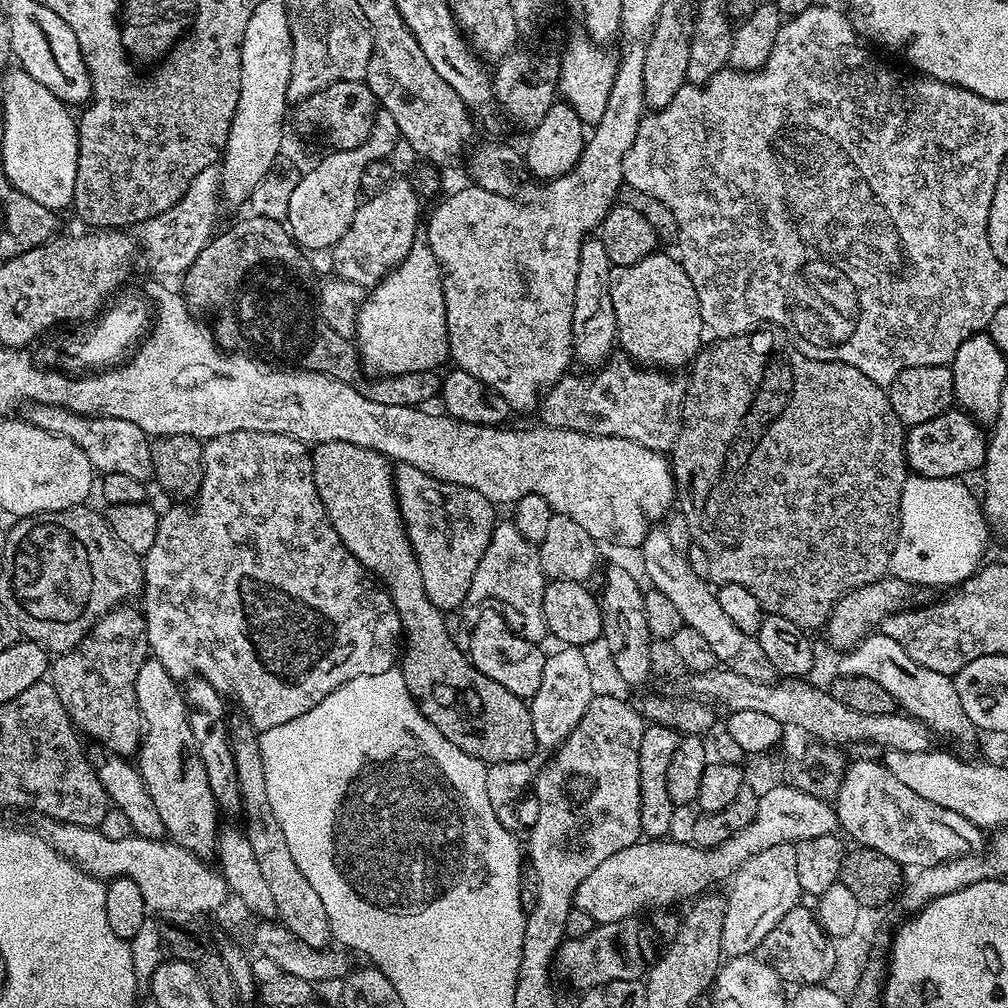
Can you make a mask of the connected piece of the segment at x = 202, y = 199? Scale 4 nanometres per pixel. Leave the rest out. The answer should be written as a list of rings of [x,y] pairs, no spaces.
[[[213,166],[202,170],[202,174],[198,174],[198,178],[194,178],[194,182],[190,182],[190,186],[186,190],[184,197],[174,206],[170,206],[170,210],[166,210],[149,220],[143,220],[138,225],[134,232],[134,239],[138,245],[138,256],[139,259],[144,259],[144,264],[152,271],[151,275],[153,277],[183,277],[184,272],[194,262],[194,258],[198,258],[198,254],[202,254],[202,250],[217,231],[216,215],[220,212],[220,204],[222,205],[222,197],[220,195],[220,169],[219,167]]]

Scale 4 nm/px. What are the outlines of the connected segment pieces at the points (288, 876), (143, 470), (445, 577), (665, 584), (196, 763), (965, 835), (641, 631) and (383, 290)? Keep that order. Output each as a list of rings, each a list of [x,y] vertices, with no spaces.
[[[233,719],[228,724],[228,741],[230,754],[234,754],[234,770],[238,774],[241,811],[246,822],[244,833],[253,847],[254,858],[257,859],[261,873],[274,897],[277,919],[284,928],[297,935],[299,941],[305,942],[306,946],[315,949],[325,948],[332,940],[329,919],[326,910],[323,909],[322,898],[315,893],[314,886],[310,885],[306,876],[295,865],[290,846],[287,845],[282,828],[278,825],[278,820],[270,807],[269,795],[266,794],[266,770],[262,766],[257,729],[252,727],[249,720]]]
[[[32,404],[26,413],[29,424],[38,426],[50,434],[58,434],[70,438],[86,458],[90,458],[93,469],[100,474],[126,474],[129,478],[138,478],[145,482],[153,479],[150,437],[134,422],[126,422],[126,418],[110,418],[109,416],[83,416],[58,406],[49,404]]]
[[[396,464],[394,475],[398,506],[404,519],[404,529],[418,560],[418,570],[422,572],[422,586],[426,588],[426,598],[430,598],[430,602],[441,612],[451,614],[460,603],[463,605],[468,599],[474,570],[478,570],[478,562],[482,562],[482,554],[486,554],[486,546],[490,546],[492,531],[496,529],[498,523],[497,505],[482,498],[478,490],[436,480],[430,474],[409,464]]]
[[[664,526],[649,527],[646,538],[638,549],[638,555],[644,559],[644,572],[649,580],[647,583],[662,594],[666,594],[666,598],[674,602],[678,614],[682,614],[685,625],[698,630],[698,634],[706,638],[710,650],[714,650],[717,665],[730,669],[734,674],[742,674],[742,678],[765,682],[773,679],[770,658],[762,654],[762,646],[756,637],[738,630],[738,626],[730,622],[730,618],[723,613],[722,606],[718,606],[718,598],[713,585],[691,569],[685,553],[674,548]]]
[[[150,658],[138,670],[136,693],[140,717],[144,720],[138,767],[162,817],[167,839],[196,856],[211,857],[216,851],[218,805],[206,782],[206,770],[190,730],[181,685],[162,662]]]
[[[879,759],[856,760],[847,765],[844,776],[840,780],[839,790],[834,799],[837,823],[857,845],[870,847],[892,858],[905,869],[919,870],[941,864],[944,860],[955,860],[969,853],[976,854],[985,847],[985,833],[976,824],[972,824],[962,814],[954,814],[954,810],[946,810],[946,806],[938,806],[929,802],[919,794],[914,794],[910,786],[905,786]]]
[[[612,564],[604,572],[604,589],[599,589],[598,599],[602,610],[602,626],[604,634],[603,643],[608,643],[608,656],[612,659],[612,668],[628,684],[644,684],[650,680],[650,644],[653,637],[646,626],[646,614],[644,613],[644,592],[640,584],[620,564]]]
[[[417,238],[400,264],[387,272],[360,301],[356,309],[356,331],[354,333],[356,355],[365,373],[373,377],[406,374],[414,370],[427,372],[439,369],[443,360],[449,359],[448,331],[446,330],[446,306],[444,305],[444,281],[440,267],[423,239]]]

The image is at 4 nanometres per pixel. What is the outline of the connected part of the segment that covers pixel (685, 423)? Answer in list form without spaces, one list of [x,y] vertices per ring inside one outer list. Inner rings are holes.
[[[761,326],[743,336],[726,336],[712,343],[716,344],[701,347],[690,365],[692,373],[686,376],[678,438],[670,453],[679,515],[688,523],[691,539],[706,552],[709,577],[717,585],[746,586],[767,615],[787,618],[794,626],[805,630],[823,629],[832,608],[850,590],[889,575],[892,551],[900,533],[902,486],[910,475],[908,461],[904,458],[906,426],[898,414],[894,414],[887,391],[866,378],[862,370],[854,370],[854,366],[840,364],[837,360],[811,360],[793,346],[786,332],[775,326]]]

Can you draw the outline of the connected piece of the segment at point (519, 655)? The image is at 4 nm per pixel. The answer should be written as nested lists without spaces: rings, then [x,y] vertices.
[[[495,610],[481,611],[476,625],[472,628],[472,637],[466,643],[466,655],[472,661],[473,666],[486,678],[494,678],[498,686],[506,686],[510,694],[518,694],[525,698],[531,698],[542,681],[543,664],[546,652],[539,644],[526,642],[501,618]]]

